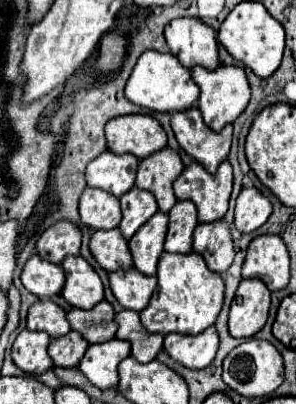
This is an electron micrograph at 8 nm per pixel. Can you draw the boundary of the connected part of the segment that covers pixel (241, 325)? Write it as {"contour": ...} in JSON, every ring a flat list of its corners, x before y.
{"contour":[[246,279,238,285,230,307,228,331,236,339,254,337,266,323,270,309,270,291,258,279]]}

